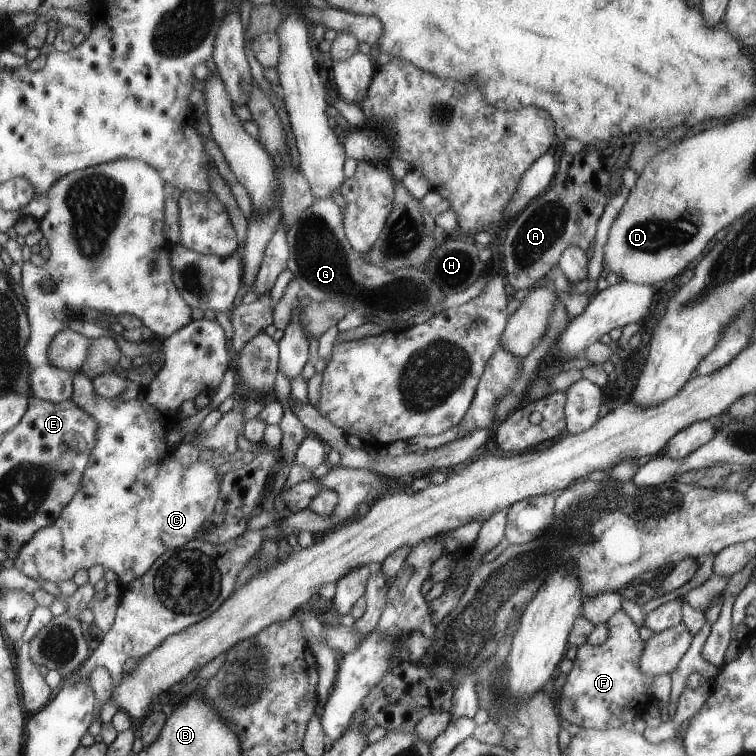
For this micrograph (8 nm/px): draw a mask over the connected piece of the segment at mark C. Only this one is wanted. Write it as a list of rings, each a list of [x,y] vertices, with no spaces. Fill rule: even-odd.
[[[202,318],[192,320],[170,337],[160,341],[164,365],[132,400],[120,401],[118,398],[100,397],[94,393],[91,380],[79,372],[73,374],[73,394],[69,400],[91,415],[97,423],[94,448],[91,449],[88,466],[79,488],[69,504],[63,508],[61,516],[49,526],[35,532],[18,550],[12,567],[23,576],[35,581],[47,580],[58,585],[71,580],[73,574],[81,568],[87,571],[92,569],[92,566],[97,566],[97,569],[114,572],[122,587],[129,585],[134,578],[146,573],[163,553],[181,548],[195,537],[214,512],[221,476],[217,474],[216,468],[209,465],[209,460],[200,460],[199,457],[189,463],[188,467],[183,467],[183,462],[179,462],[179,454],[175,454],[176,445],[171,443],[171,430],[175,430],[181,421],[177,412],[181,402],[192,398],[206,401],[217,389],[228,367],[225,336],[215,320]]]

